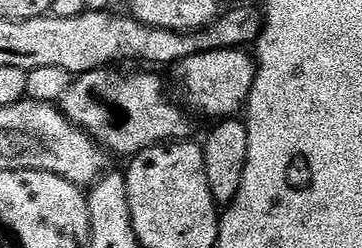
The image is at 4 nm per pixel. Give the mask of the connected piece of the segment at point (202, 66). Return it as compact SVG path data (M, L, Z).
M232 48L189 56L175 63L173 73L184 103L187 101L197 113L207 118L222 120L238 115L246 107L255 83L256 69L257 63L246 49Z

